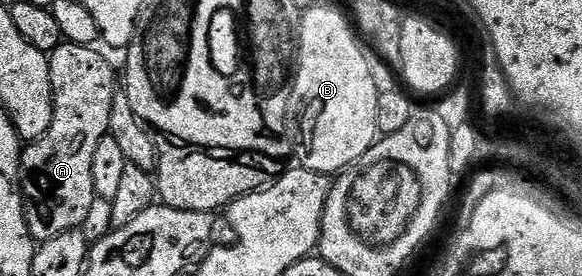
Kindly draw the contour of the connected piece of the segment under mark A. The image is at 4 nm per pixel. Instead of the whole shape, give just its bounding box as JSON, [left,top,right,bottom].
[17,43,117,243]

